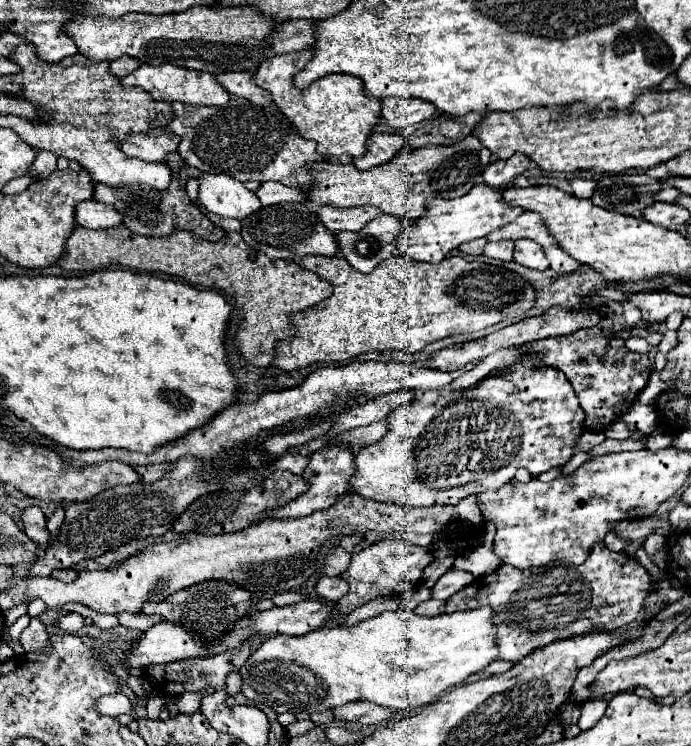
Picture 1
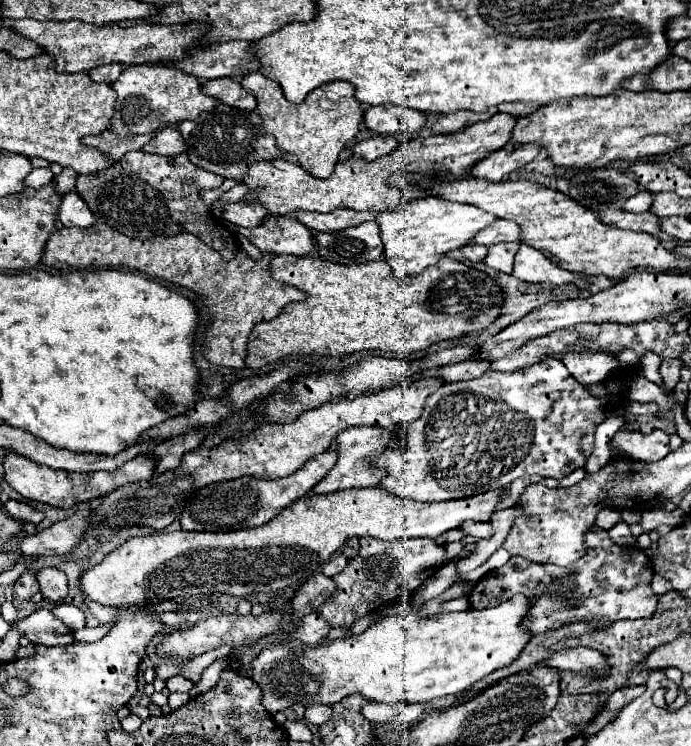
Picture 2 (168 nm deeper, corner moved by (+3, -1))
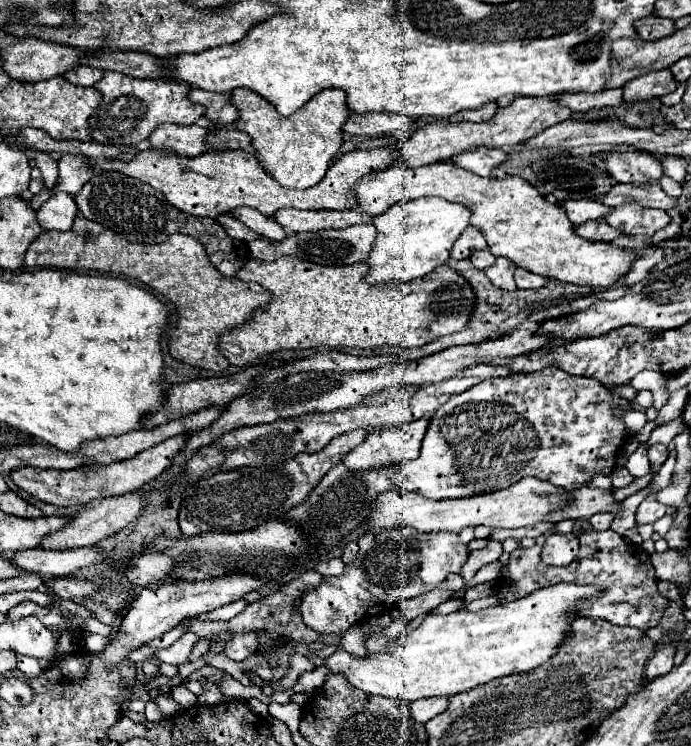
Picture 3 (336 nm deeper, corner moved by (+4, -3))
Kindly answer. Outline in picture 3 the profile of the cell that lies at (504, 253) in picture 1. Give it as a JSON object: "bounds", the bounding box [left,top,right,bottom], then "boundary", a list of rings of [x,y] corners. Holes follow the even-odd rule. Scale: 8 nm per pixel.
{"bounds":[484,257,516,291],"boundary":[[[498,257],[496,263],[490,265],[484,273],[488,275],[488,279],[490,279],[496,287],[502,287],[504,291],[512,291],[512,289],[516,289],[516,283],[514,283],[514,269],[516,269],[516,265],[510,263],[510,259]]]}

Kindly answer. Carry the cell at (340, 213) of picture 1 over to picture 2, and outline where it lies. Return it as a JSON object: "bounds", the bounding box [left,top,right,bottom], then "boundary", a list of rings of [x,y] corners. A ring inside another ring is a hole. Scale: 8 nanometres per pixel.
{"bounds":[295,209,375,231],"boundary":[[[335,209],[331,213],[317,211],[295,211],[297,221],[301,221],[311,231],[341,231],[355,227],[365,221],[373,221],[375,213],[371,211],[353,211],[353,209]]]}

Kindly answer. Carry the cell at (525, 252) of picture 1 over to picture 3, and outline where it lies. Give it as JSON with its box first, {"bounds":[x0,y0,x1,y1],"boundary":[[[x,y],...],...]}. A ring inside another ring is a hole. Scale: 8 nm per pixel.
{"bounds":[514,267,550,289],"boundary":[[[518,267],[518,269],[516,269],[514,279],[516,279],[518,289],[540,289],[540,287],[544,287],[544,285],[550,281],[550,279],[546,279],[546,277],[542,277],[542,275],[536,275],[536,273],[526,271],[524,267]]]}

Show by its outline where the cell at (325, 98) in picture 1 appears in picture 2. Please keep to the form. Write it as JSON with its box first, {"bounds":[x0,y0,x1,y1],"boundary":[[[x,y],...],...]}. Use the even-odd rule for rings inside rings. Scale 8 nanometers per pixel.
{"bounds":[239,71,363,179],"boundary":[[[257,71],[245,75],[239,83],[243,85],[243,89],[251,91],[253,97],[257,97],[257,111],[263,121],[263,133],[273,135],[277,139],[277,147],[283,153],[295,155],[299,165],[317,179],[325,179],[333,173],[341,149],[359,133],[359,123],[363,121],[363,109],[353,97],[355,89],[351,83],[325,83],[311,91],[299,105],[289,103],[283,97],[279,85]]]}

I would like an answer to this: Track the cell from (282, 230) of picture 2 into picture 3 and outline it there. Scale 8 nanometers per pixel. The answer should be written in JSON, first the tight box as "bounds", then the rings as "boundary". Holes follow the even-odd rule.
{"bounds":[218,213,264,241],"boundary":[[[228,213],[220,215],[218,217],[218,223],[226,229],[226,233],[234,239],[240,239],[240,241],[254,241],[254,239],[264,239],[262,235],[256,235],[254,231],[250,231],[244,223],[238,223],[234,217],[230,217]]]}

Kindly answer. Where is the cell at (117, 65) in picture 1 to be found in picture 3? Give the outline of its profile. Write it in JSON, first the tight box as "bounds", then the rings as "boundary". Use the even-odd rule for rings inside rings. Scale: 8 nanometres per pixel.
{"bounds":[64,65,104,85],"boundary":[[[80,65],[80,67],[64,73],[64,77],[74,85],[94,85],[104,77],[104,71],[88,67],[88,65]]]}

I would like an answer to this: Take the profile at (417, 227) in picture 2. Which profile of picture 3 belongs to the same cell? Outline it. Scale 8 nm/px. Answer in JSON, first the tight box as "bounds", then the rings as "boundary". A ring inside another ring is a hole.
{"bounds":[366,197,472,285],"boundary":[[[420,197],[408,203],[396,203],[388,207],[388,211],[374,217],[378,237],[366,261],[370,265],[366,283],[372,285],[388,281],[408,283],[412,279],[428,275],[438,265],[448,261],[450,249],[454,241],[462,235],[462,231],[470,225],[470,217],[472,211],[468,207],[446,201],[442,197]]]}

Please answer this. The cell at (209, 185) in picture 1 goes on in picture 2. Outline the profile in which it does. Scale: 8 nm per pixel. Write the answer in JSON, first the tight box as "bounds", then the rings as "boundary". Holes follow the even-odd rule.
{"bounds":[223,201,267,229],"boundary":[[[237,201],[233,205],[227,205],[223,209],[223,217],[229,223],[233,223],[237,227],[249,227],[249,229],[253,229],[255,225],[261,225],[263,219],[265,219],[265,215],[267,215],[267,211],[265,211],[263,205],[253,205],[251,207],[247,203],[243,205],[241,201]]]}

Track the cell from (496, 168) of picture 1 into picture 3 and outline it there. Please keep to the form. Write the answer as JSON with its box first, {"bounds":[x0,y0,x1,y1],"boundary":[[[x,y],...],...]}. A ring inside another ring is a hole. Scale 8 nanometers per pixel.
{"bounds":[452,147,500,177],"boundary":[[[474,147],[470,151],[464,151],[462,155],[456,155],[452,159],[454,165],[464,167],[472,173],[478,173],[480,177],[488,177],[498,165],[500,165],[500,157],[496,153],[496,149],[486,149],[486,147]]]}

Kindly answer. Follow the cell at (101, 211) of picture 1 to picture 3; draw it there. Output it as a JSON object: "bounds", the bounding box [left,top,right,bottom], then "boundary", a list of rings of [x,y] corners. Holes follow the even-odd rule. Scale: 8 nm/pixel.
{"bounds":[38,191,78,231],"boundary":[[[62,191],[54,193],[40,209],[38,209],[38,221],[42,229],[56,229],[56,231],[68,231],[78,217],[78,207],[74,199]]]}

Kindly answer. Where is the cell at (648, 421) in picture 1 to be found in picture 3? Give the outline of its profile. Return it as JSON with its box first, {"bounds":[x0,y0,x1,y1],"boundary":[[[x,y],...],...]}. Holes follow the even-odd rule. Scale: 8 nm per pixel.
{"bounds":[626,423,656,477],"boundary":[[[648,423],[642,431],[636,433],[636,439],[638,439],[638,449],[628,457],[628,463],[626,463],[626,469],[628,469],[630,475],[634,477],[642,477],[650,473],[650,462],[648,459],[648,437],[652,433],[656,425],[654,423]]]}

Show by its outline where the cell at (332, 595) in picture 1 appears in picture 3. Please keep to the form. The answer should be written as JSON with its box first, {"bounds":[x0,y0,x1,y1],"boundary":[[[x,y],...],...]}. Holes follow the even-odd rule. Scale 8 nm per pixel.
{"bounds":[186,571,322,645],"boundary":[[[306,571],[300,577],[296,577],[292,583],[288,583],[284,589],[280,589],[280,591],[276,591],[276,593],[272,593],[272,595],[256,601],[256,603],[246,605],[246,609],[240,615],[236,615],[234,619],[230,619],[230,621],[202,621],[202,619],[194,619],[194,621],[186,623],[186,631],[196,633],[198,637],[212,637],[212,635],[216,635],[220,631],[246,633],[246,631],[260,631],[262,629],[262,631],[272,631],[272,633],[278,633],[282,637],[288,637],[288,639],[292,639],[296,643],[306,643],[306,645],[314,643],[320,635],[316,631],[310,631],[310,627],[304,625],[298,607],[302,603],[302,595],[306,595],[312,589],[316,589],[320,585],[320,581],[322,581],[322,575],[318,575],[316,571]]]}

